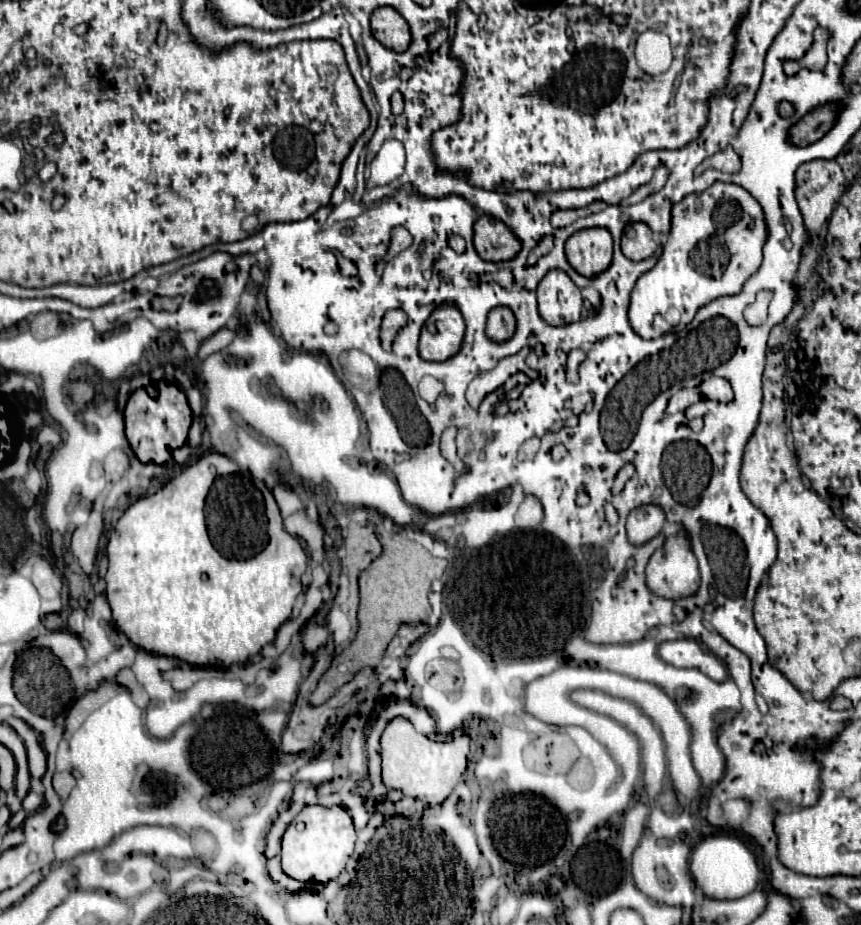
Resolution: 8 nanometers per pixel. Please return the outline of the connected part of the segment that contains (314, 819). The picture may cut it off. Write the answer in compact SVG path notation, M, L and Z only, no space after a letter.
M305 806L283 834L283 850L281 850L283 872L299 882L327 884L345 870L353 854L353 846L355 846L355 828L345 808Z

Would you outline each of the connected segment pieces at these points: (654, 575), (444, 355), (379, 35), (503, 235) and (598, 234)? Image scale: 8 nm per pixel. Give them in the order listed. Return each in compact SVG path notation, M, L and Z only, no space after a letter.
M677 532L675 536L667 538L663 548L655 550L655 554L651 556L649 564L647 564L647 588L661 596L661 598L669 598L669 600L679 600L685 596L693 596L699 590L699 570L697 570L697 558L693 556L691 548L689 548L689 540L685 540L683 532Z
M443 304L431 314L429 322L437 326L437 334L429 334L427 328L421 330L421 358L429 362L445 362L453 358L459 352L465 336L465 322L461 312L453 304Z
M391 6L375 8L371 14L371 32L383 46L393 48L395 52L405 52L405 48L409 48L409 24Z
M481 216L475 222L475 250L487 262L505 262L519 254L519 238L497 218Z
M585 228L565 242L567 262L585 278L605 272L613 260L613 240L605 228Z

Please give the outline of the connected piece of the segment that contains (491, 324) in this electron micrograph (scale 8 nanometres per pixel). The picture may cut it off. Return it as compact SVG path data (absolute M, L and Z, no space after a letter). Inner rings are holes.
M499 306L489 312L487 336L493 342L507 342L515 334L515 316L509 308Z

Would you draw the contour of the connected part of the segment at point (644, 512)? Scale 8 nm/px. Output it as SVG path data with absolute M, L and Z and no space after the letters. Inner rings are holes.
M653 504L635 508L627 518L627 538L633 546L641 546L653 540L657 534L661 534L663 524L665 524L665 514L661 512L661 508Z

